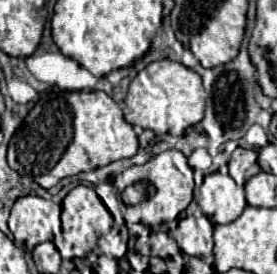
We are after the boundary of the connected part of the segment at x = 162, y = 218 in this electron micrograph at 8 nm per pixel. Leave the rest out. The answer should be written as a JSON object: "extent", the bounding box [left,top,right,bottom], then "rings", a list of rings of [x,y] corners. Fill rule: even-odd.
{"extent":[111,149,194,236],"rings":[[[168,149],[156,157],[152,157],[144,165],[132,165],[130,169],[122,171],[111,181],[117,189],[120,199],[120,210],[123,214],[125,226],[129,236],[150,236],[152,229],[162,223],[174,221],[180,211],[184,211],[190,201],[192,201],[192,191],[194,191],[194,179],[192,179],[192,169],[188,165],[188,159],[182,151],[178,149]],[[136,185],[142,191],[142,201],[136,205],[125,205],[122,202],[122,193],[126,187]]]}

